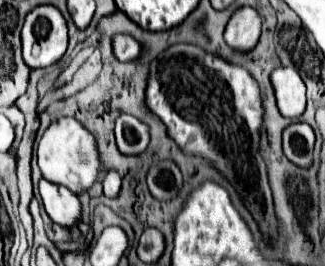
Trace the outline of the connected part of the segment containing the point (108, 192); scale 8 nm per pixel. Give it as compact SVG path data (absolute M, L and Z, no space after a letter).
M109 170L103 176L103 192L107 198L117 198L119 190L121 190L121 176L115 170Z

